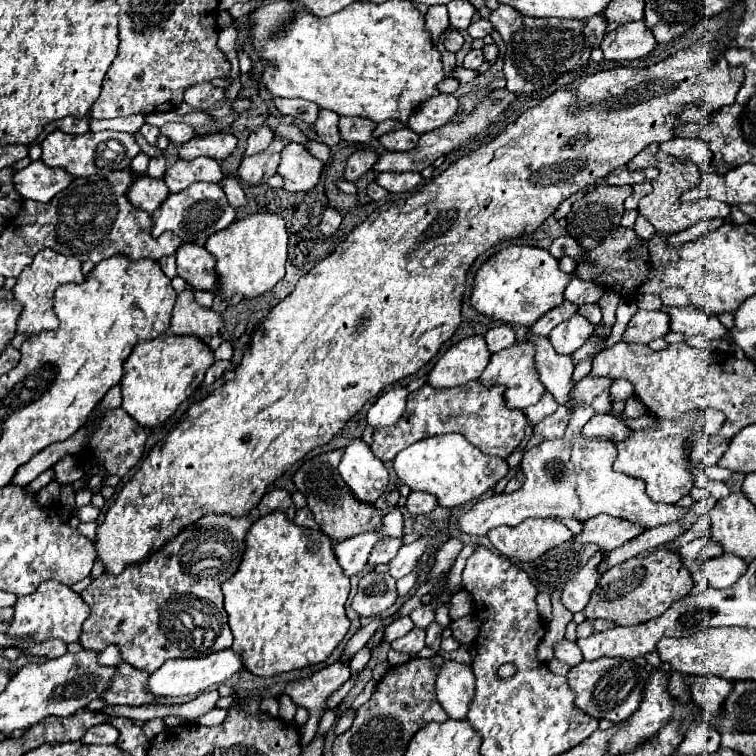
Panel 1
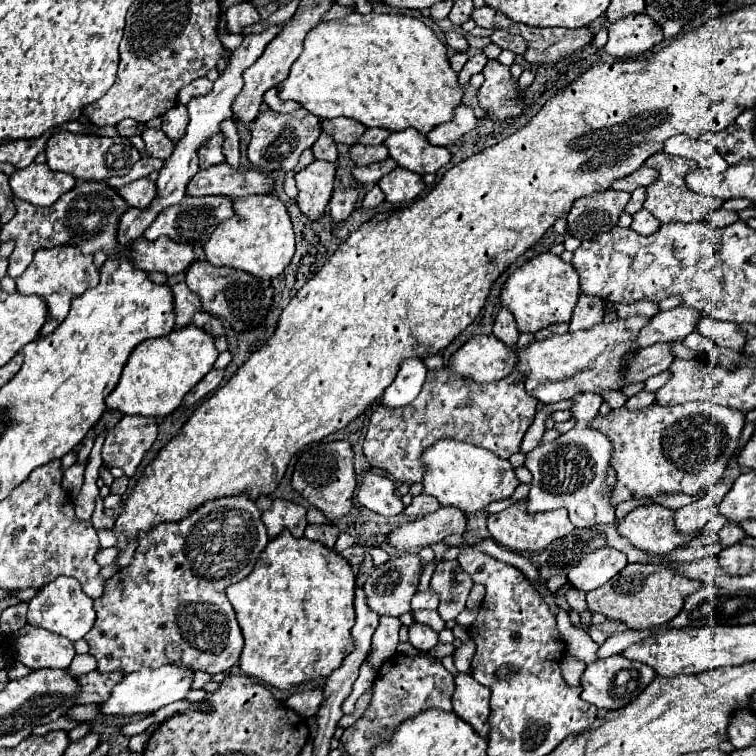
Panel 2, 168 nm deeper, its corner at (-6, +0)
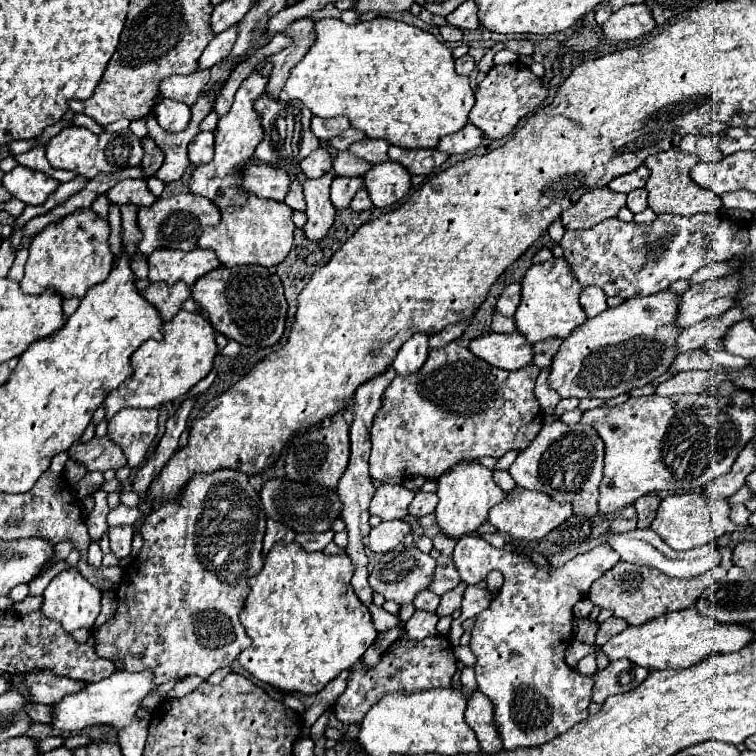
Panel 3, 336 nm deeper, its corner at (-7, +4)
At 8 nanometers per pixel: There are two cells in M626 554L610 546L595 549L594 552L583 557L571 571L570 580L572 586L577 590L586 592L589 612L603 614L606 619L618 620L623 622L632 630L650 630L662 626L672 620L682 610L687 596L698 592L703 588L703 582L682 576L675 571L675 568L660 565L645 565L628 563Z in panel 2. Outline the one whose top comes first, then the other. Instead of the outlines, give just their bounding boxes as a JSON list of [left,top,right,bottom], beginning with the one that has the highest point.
[[571,546,627,592],[586,563,703,630]]

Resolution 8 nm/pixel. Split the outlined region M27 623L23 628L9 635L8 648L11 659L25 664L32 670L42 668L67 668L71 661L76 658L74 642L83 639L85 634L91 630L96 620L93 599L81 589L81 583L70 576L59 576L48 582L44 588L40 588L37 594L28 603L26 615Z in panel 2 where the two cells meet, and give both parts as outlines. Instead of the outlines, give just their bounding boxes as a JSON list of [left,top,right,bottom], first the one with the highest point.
[[26,576,96,642],[8,624,76,670]]

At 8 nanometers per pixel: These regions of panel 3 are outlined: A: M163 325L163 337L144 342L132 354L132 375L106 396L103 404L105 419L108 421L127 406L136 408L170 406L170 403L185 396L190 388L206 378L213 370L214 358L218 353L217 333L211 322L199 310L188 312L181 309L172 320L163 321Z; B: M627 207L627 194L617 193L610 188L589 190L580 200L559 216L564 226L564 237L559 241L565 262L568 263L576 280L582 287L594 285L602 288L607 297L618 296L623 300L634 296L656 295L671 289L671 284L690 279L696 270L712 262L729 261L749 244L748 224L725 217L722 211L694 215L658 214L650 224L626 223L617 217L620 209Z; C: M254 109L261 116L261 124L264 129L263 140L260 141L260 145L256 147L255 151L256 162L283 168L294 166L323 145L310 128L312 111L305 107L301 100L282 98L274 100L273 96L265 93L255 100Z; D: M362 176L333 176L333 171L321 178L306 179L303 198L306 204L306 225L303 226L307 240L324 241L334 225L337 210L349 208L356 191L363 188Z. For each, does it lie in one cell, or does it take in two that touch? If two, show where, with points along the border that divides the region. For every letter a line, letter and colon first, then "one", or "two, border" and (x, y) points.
A: one
B: two, border (616, 217), (607, 217), (587, 228), (565, 230)
C: one
D: two, border (335, 177), (330, 183), (330, 201), (337, 209)

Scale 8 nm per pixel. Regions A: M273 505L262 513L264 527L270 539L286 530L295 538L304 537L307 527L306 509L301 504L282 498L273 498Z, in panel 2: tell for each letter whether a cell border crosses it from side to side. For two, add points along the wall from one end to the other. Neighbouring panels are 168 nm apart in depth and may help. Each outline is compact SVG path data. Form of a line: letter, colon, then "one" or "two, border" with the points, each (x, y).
A: one

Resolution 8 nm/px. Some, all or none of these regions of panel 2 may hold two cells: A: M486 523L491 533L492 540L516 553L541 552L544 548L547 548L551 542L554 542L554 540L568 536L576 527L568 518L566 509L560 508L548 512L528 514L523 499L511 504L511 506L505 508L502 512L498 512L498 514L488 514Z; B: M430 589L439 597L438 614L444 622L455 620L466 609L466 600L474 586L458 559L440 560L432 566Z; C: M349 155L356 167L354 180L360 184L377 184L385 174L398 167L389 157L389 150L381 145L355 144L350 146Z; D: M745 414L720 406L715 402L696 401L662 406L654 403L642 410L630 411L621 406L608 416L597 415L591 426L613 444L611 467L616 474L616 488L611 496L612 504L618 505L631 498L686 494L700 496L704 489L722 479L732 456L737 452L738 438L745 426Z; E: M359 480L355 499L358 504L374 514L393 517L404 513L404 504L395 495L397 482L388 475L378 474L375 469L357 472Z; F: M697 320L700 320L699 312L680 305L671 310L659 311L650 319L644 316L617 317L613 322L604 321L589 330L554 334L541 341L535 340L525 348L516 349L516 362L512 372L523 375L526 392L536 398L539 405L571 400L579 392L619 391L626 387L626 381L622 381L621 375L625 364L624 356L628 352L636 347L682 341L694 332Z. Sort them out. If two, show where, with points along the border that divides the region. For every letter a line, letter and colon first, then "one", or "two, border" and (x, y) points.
A: one
B: one
C: two, border (388, 157), (372, 163), (356, 167)
D: one
E: one
F: two, border (648, 319), (633, 340), (636, 346)

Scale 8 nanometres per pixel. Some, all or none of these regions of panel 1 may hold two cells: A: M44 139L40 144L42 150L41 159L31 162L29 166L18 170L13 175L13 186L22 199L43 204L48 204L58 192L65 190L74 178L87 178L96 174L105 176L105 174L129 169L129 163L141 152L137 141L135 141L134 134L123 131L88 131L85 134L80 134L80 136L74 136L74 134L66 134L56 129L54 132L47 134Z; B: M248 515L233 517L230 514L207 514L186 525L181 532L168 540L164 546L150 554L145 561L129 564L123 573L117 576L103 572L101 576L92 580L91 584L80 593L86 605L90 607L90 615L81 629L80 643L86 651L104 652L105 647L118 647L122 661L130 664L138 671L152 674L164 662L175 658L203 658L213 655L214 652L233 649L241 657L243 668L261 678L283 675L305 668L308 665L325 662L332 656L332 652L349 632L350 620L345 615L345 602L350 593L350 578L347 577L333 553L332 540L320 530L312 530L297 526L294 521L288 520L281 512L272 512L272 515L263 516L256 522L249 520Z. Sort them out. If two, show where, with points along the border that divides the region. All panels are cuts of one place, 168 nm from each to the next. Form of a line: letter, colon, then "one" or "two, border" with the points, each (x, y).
A: two, border (39, 159), (49, 166), (60, 167), (74, 177)
B: two, border (253, 522), (245, 535), (238, 568), (221, 585), (224, 611), (233, 636), (232, 648)

